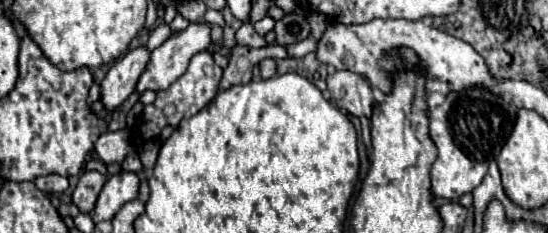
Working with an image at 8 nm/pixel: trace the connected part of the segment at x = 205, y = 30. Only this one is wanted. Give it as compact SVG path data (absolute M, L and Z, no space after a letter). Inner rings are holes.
M197 21L197 23L189 23L187 29L179 31L179 33L171 33L157 49L151 51L151 57L149 57L149 63L145 67L145 71L141 73L139 81L137 81L137 91L143 93L147 89L151 91L159 91L159 89L167 89L175 79L179 79L185 71L187 71L187 65L191 61L191 57L195 53L201 53L205 49L211 47L211 27L209 23L205 21Z

